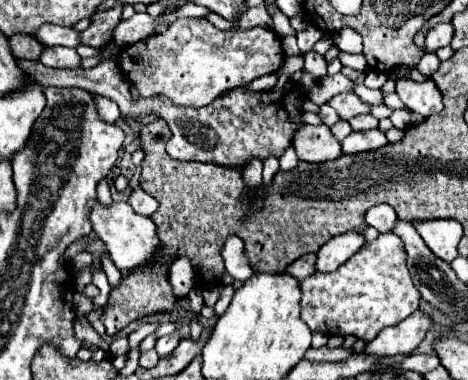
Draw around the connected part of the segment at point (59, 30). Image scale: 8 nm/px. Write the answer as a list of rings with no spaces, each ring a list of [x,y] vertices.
[[[43,24],[39,26],[39,32],[35,34],[43,46],[79,46],[79,34],[73,28]]]

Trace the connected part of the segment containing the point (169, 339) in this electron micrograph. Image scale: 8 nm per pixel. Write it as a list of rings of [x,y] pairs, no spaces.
[[[173,332],[173,334],[169,334],[169,336],[163,336],[163,338],[159,338],[157,340],[157,344],[155,344],[155,350],[157,350],[157,354],[163,358],[163,356],[169,356],[175,348],[177,348],[177,344],[179,344],[179,332]]]

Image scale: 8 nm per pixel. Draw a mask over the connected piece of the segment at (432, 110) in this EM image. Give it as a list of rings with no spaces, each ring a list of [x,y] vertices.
[[[397,80],[397,88],[395,92],[399,94],[401,102],[413,110],[419,112],[421,116],[431,116],[431,114],[439,114],[443,110],[443,102],[441,102],[441,92],[437,90],[433,80],[425,80],[425,82],[413,82],[413,80]]]

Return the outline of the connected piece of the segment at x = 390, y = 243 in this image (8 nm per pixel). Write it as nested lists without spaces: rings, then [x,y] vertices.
[[[379,234],[377,240],[363,246],[353,258],[349,258],[345,264],[341,264],[335,272],[329,274],[311,274],[301,282],[301,318],[303,322],[313,330],[327,336],[355,336],[359,340],[371,342],[377,338],[377,334],[387,328],[395,326],[407,316],[411,316],[419,308],[421,296],[417,294],[417,288],[413,286],[411,274],[405,266],[405,248],[399,236],[395,234]]]

